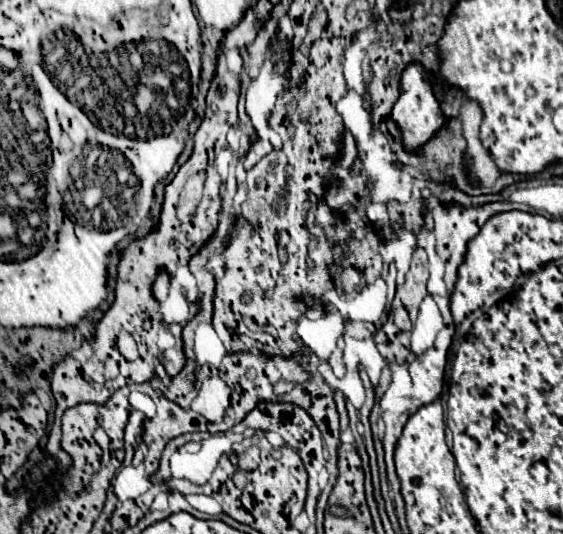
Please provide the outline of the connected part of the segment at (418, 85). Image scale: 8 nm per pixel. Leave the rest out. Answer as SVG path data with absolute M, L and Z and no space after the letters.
M411 63L403 75L401 75L401 97L393 107L393 121L399 125L399 129L403 131L403 143L409 151L415 151L419 145L423 145L427 139L431 139L435 135L435 131L445 123L445 117L439 109L439 101L433 97L431 85L425 79L425 69L421 65Z

